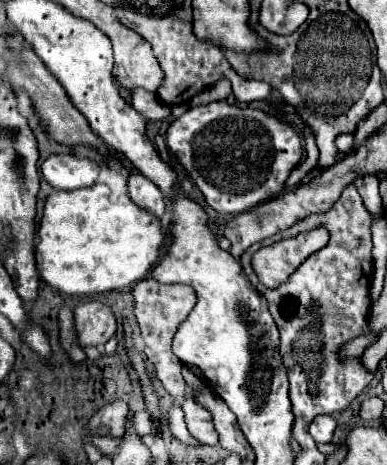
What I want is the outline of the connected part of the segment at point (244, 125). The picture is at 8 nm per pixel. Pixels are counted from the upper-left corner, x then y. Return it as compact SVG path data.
M214 101L210 105L188 109L180 119L176 119L168 127L166 141L170 151L186 169L188 177L202 191L206 203L222 215L238 215L264 201L278 197L292 169L302 159L302 137L288 123L268 117L258 109L230 107L228 101Z

